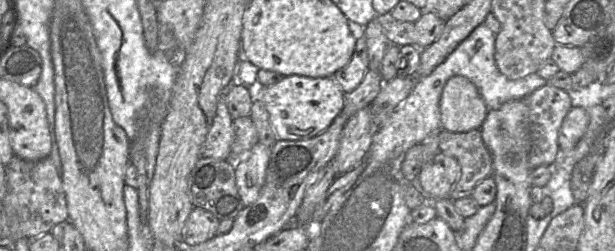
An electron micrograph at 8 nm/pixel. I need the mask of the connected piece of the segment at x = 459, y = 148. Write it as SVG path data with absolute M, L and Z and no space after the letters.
M480 129L464 133L441 130L439 149L456 158L461 167L458 181L450 194L451 200L471 197L476 185L493 175L492 157L483 142Z

